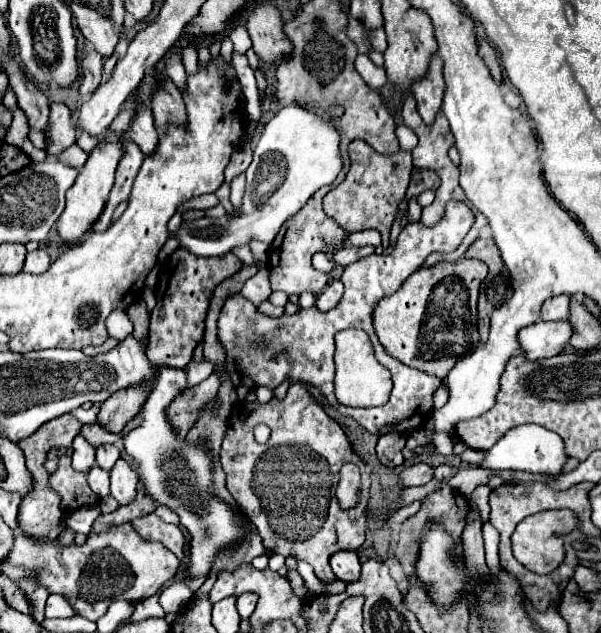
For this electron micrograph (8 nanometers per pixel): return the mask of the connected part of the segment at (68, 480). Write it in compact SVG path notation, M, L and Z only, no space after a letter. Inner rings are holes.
M63 455L59 459L59 467L49 477L49 483L61 495L63 513L71 513L73 509L83 507L83 505L99 503L99 497L87 485L87 475L85 473L77 473L71 467L71 459L67 455Z

